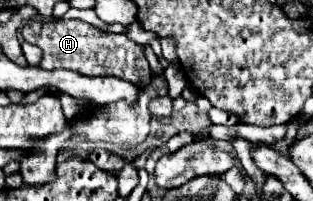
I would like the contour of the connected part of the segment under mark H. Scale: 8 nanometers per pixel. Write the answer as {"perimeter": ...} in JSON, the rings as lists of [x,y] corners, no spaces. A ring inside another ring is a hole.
{"perimeter":[[[28,21],[24,25],[24,39],[32,45],[38,45],[44,51],[44,59],[40,63],[42,69],[72,69],[82,75],[114,75],[118,79],[130,81],[134,85],[148,85],[152,81],[152,71],[142,53],[142,47],[130,41],[126,35],[104,33],[84,21],[54,21],[40,23]]]}

